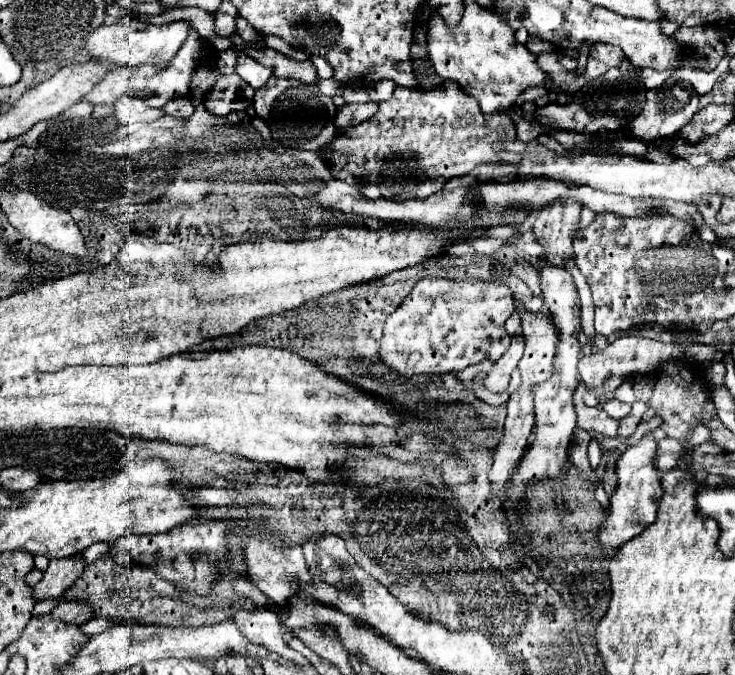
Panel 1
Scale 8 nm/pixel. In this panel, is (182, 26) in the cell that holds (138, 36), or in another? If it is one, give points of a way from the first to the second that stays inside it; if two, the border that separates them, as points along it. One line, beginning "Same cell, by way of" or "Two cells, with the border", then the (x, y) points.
Same cell, by way of (149, 40)

